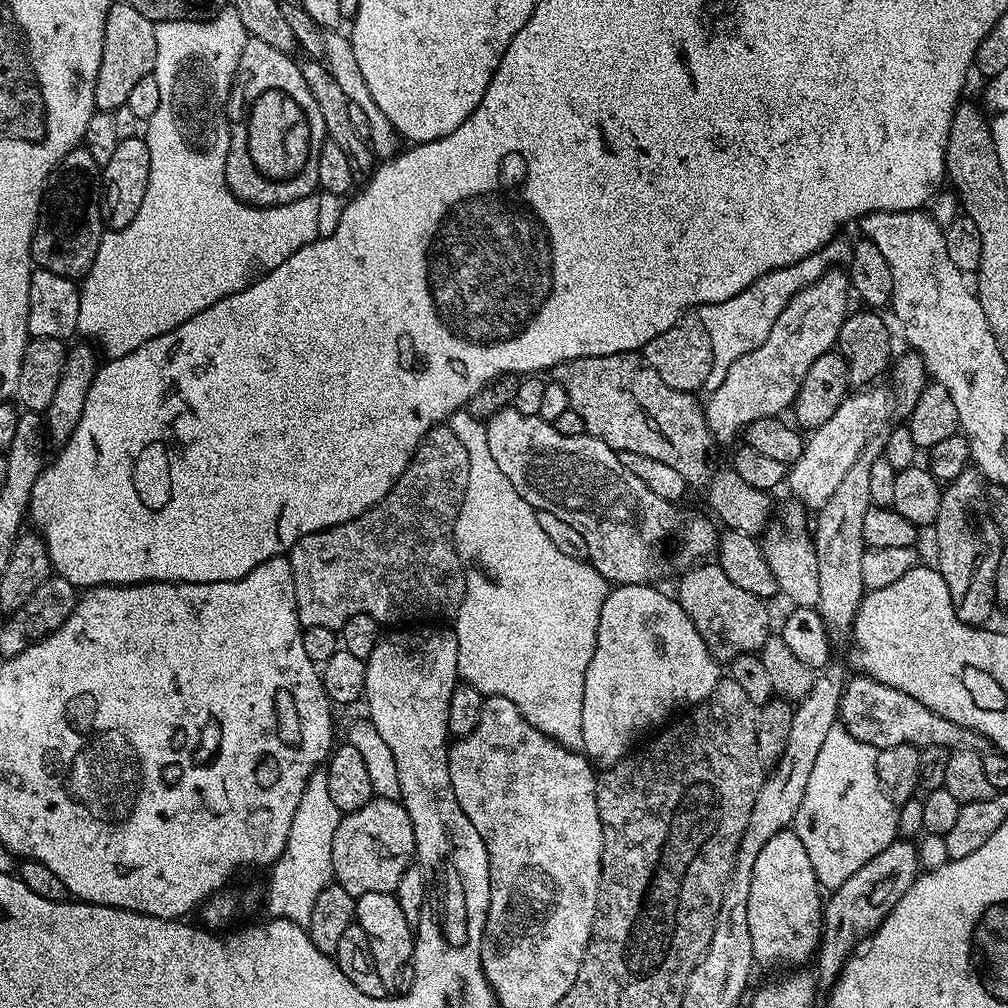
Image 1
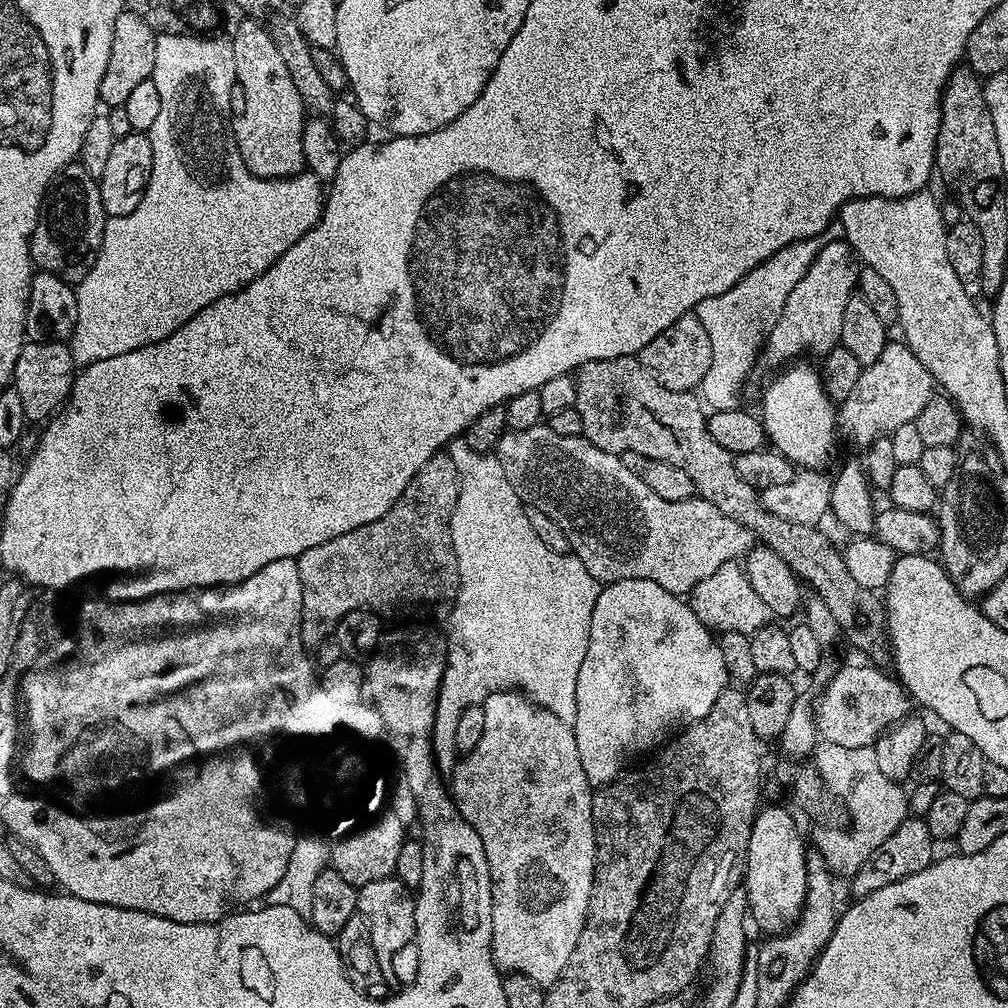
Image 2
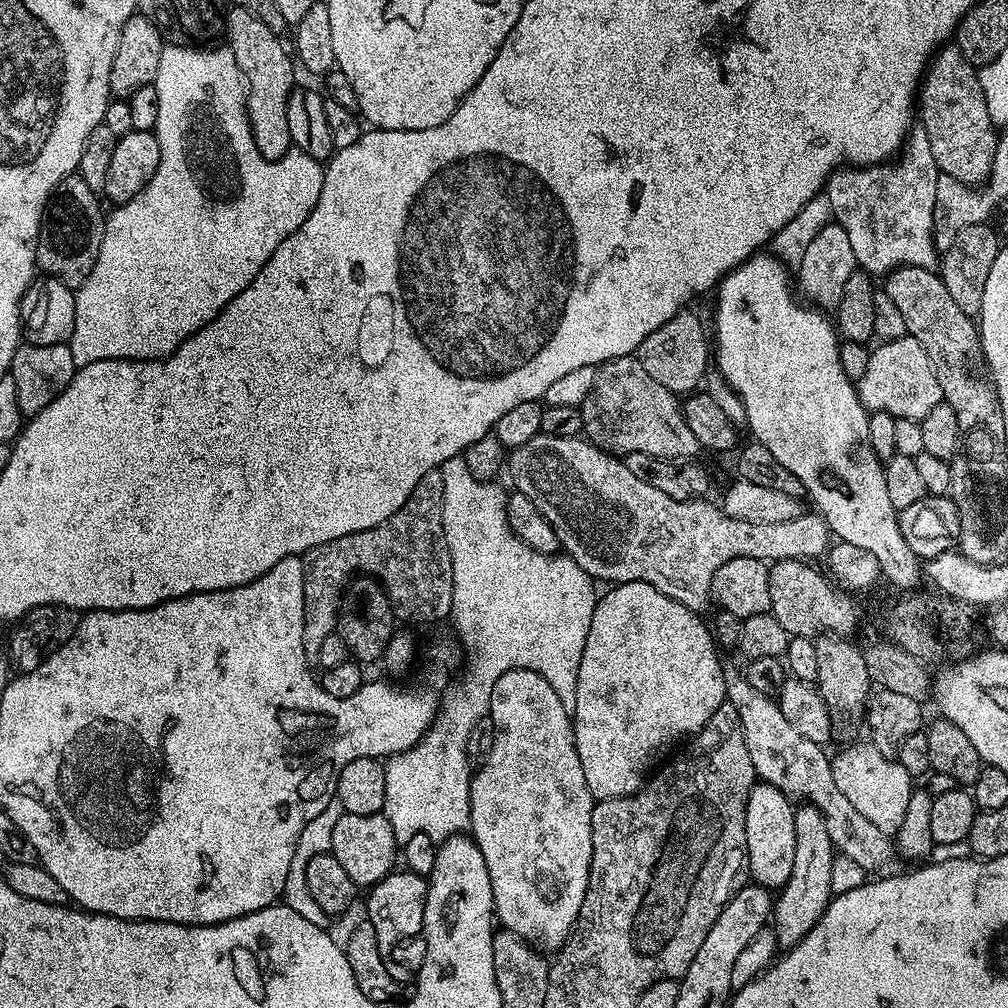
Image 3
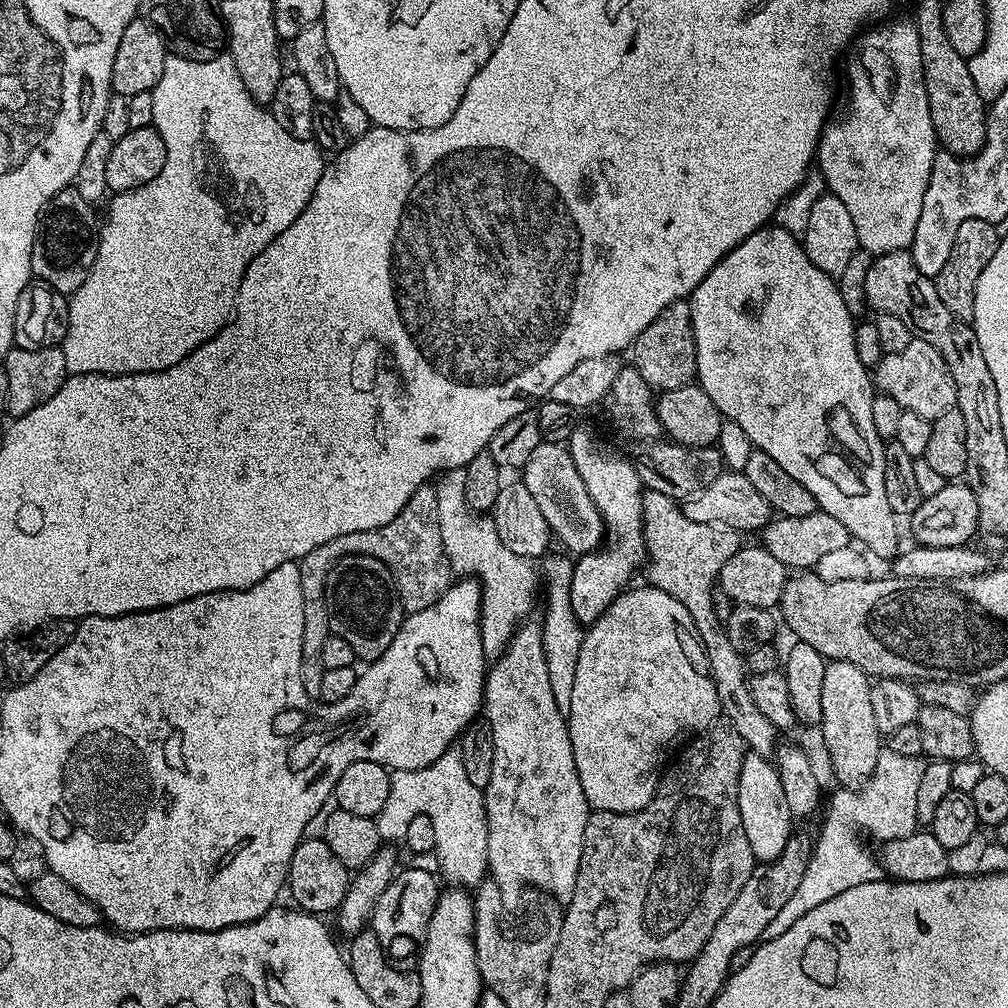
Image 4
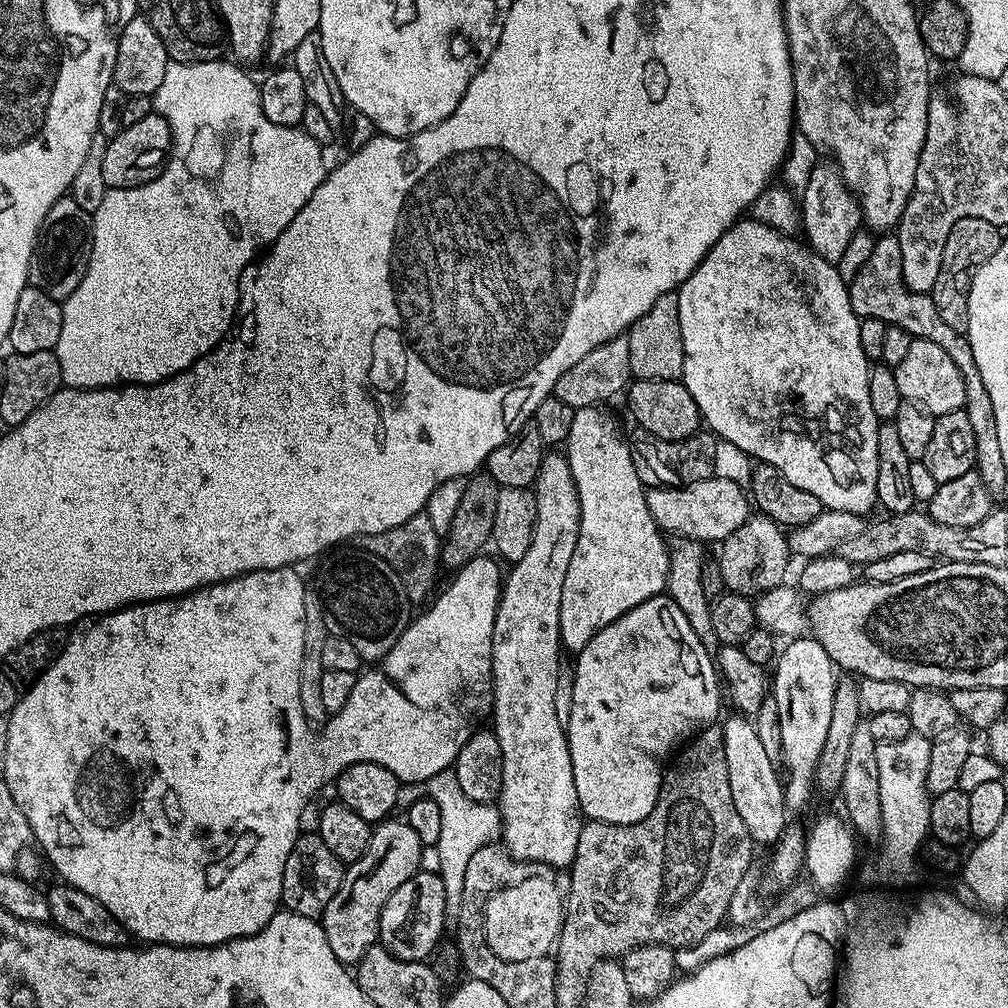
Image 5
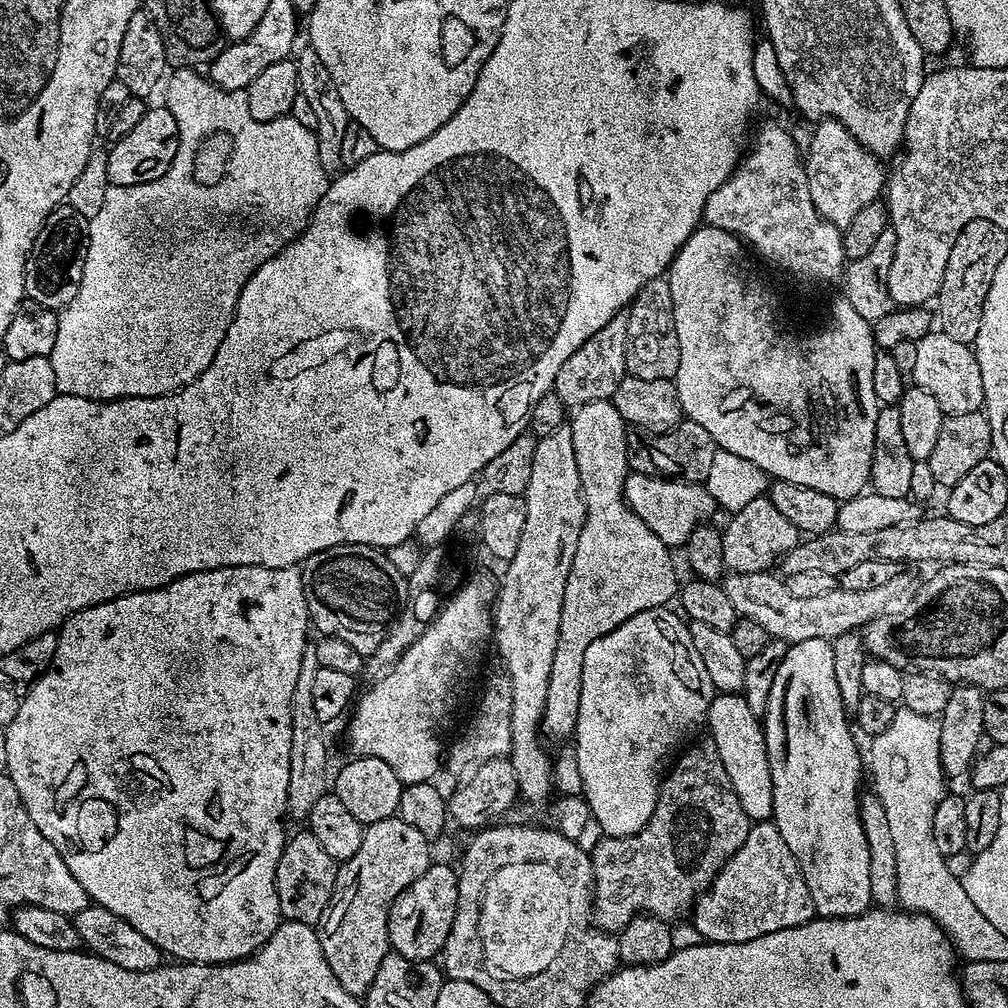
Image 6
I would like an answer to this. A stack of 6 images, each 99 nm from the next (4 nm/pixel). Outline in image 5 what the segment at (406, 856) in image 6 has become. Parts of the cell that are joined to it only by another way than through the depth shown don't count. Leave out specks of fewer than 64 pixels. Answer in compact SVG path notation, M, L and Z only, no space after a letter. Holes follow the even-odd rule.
M389 818L373 827L372 837L362 858L351 861L345 867L342 886L338 886L338 894L334 894L334 898L330 898L330 906L326 906L324 911L322 927L326 934L326 942L330 942L332 955L340 961L341 965L355 966L359 964L360 959L366 954L366 950L370 950L373 944L379 941L382 910L386 906L390 894L394 894L394 890L398 890L398 886L402 886L402 882L406 882L411 876L415 876L417 872L421 871L420 851L422 851L422 845L418 834L414 834L414 830L410 830L407 819L396 819Z

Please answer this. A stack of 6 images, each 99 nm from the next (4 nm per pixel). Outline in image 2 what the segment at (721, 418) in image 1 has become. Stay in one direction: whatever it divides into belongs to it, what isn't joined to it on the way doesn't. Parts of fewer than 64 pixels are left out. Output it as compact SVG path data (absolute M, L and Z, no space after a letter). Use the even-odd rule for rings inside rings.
M837 238L829 244L828 241L821 243L810 270L806 270L798 286L790 290L790 298L786 298L786 306L782 306L778 322L768 331L762 349L762 364L764 360L766 367L779 369L791 365L797 358L807 357L804 356L807 352L813 352L816 358L820 358L837 347L840 344L846 302L850 302L857 291L857 275L858 260L848 241Z

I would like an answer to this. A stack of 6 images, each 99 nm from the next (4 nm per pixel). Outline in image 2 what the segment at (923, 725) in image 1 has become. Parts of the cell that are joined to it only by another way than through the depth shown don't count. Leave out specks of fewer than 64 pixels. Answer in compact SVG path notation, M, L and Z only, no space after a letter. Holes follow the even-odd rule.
M852 664L849 668L836 668L833 671L831 680L823 685L820 701L817 699L814 704L814 719L816 721L816 731L819 739L826 744L834 746L846 746L847 748L870 748L875 745L876 740L883 732L887 732L893 724L903 720L909 715L910 697L904 691L903 684L899 680L888 676L876 666L867 666L868 668L859 668Z

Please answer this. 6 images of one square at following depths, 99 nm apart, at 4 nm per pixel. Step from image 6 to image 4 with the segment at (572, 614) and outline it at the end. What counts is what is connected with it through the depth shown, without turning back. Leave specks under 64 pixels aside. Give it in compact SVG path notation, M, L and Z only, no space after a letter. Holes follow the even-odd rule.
M578 426L567 442L567 450L578 466L578 474L600 512L606 543L594 552L585 552L573 563L570 580L570 606L581 626L591 626L633 583L636 567L646 560L644 551L644 492L635 463L615 452L590 429Z

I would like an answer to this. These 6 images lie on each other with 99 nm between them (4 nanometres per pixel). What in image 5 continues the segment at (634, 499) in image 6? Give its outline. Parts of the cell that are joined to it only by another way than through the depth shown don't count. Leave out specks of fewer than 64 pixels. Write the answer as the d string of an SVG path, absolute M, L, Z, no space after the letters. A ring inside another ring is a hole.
M716 475L711 476L709 480L686 484L682 488L648 488L646 495L650 506L650 514L657 526L660 527L660 531L665 534L673 532L671 534L673 537L685 540L727 541L728 536L734 534L734 530L738 530L738 526L742 526L742 522L746 522L750 515L749 493L741 485L726 482L726 478L718 478Z

